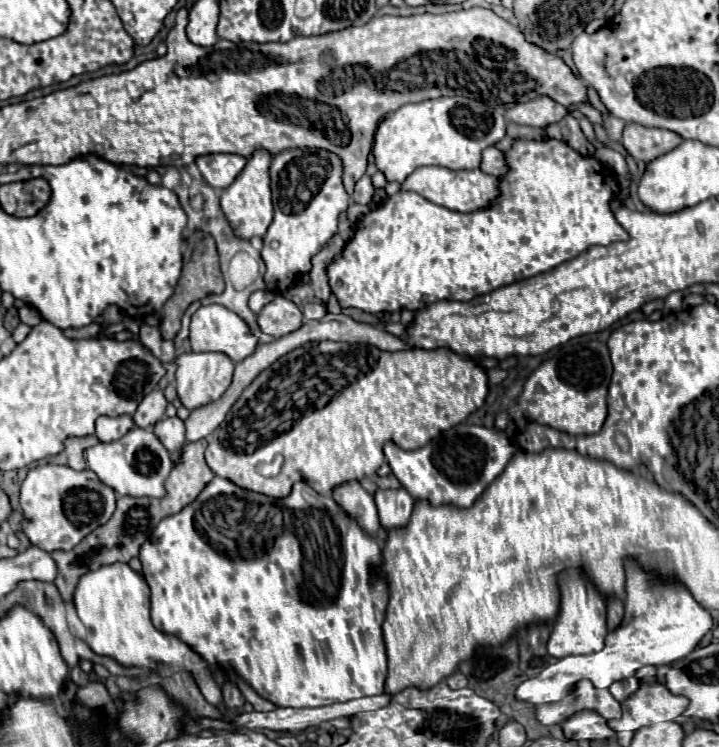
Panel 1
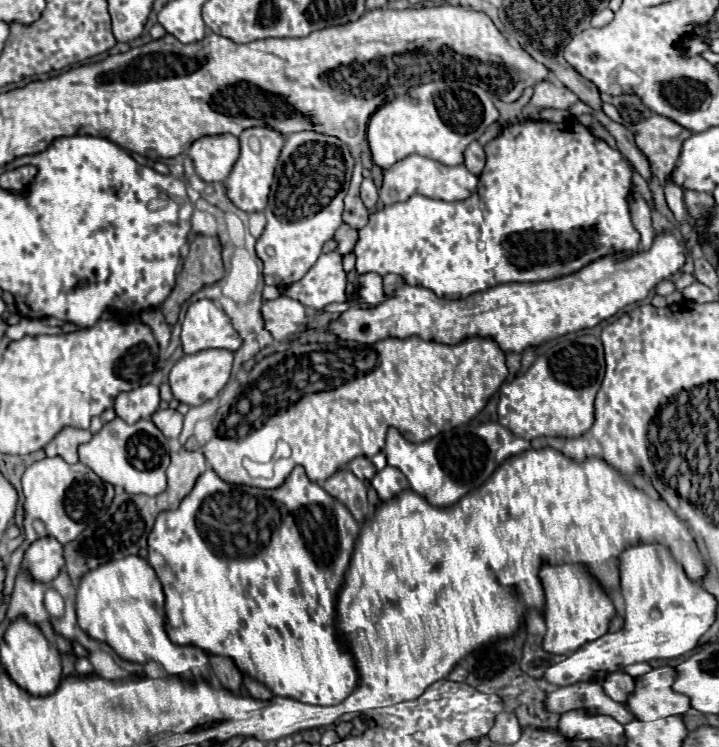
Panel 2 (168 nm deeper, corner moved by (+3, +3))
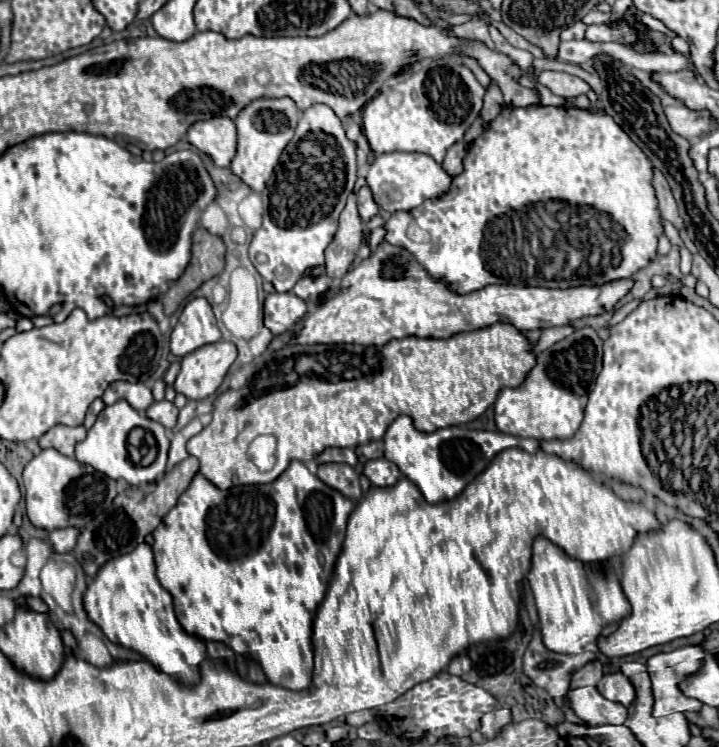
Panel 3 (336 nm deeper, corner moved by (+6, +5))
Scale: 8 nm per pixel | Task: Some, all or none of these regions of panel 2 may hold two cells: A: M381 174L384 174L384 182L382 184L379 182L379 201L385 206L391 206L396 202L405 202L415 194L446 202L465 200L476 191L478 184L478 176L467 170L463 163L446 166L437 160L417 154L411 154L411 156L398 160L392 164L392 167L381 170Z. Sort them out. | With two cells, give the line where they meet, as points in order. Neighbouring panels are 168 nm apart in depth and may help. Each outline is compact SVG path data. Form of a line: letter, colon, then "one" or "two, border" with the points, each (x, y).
A: one

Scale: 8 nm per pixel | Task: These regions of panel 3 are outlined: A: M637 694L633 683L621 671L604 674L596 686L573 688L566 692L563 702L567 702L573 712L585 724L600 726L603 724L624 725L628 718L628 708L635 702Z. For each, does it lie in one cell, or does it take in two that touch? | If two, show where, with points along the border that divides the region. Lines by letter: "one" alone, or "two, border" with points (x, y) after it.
A: two, border (596, 686), (596, 689), (605, 697), (617, 701), (627, 708)

